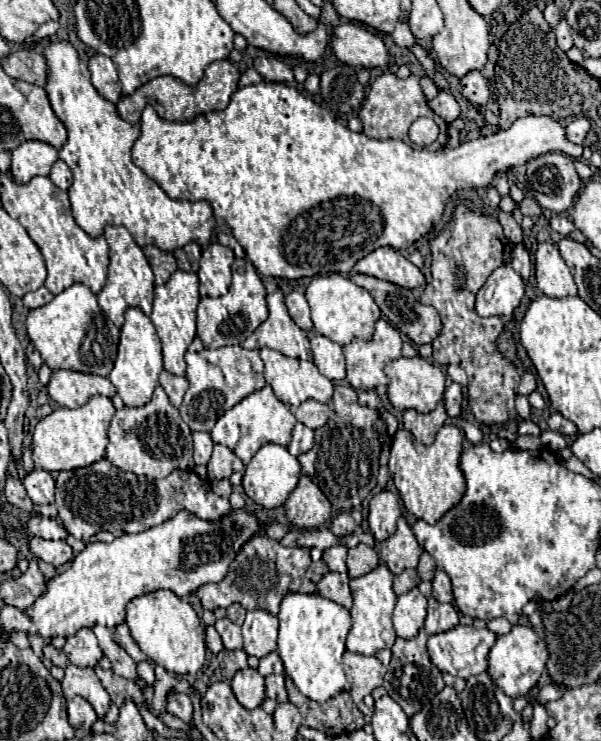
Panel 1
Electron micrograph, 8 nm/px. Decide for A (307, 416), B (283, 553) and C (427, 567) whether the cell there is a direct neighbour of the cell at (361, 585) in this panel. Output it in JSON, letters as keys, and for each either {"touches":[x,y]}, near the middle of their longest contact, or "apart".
{"A":"apart","B":"apart","C":"apart"}

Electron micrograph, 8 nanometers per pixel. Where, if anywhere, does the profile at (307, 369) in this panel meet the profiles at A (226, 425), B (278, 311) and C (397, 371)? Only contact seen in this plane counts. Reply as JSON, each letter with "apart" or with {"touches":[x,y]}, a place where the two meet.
{"A":{"touches":[277,397]},"B":{"touches":[286,355]},"C":"apart"}

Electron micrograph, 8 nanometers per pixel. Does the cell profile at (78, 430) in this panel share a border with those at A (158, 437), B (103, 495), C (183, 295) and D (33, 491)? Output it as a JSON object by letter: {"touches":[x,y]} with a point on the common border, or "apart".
{"A":{"touches":[108,433]},"B":{"touches":[87,465]},"C":"apart","D":{"touches":[42,469]}}

